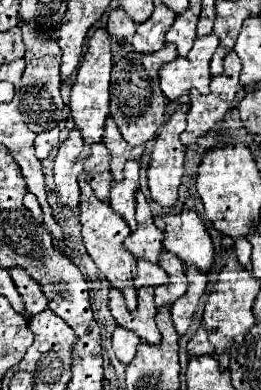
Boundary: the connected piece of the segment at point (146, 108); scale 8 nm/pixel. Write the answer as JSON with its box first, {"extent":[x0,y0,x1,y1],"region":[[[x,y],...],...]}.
{"extent":[110,45,178,147],"region":[[[164,45],[154,55],[126,55],[118,59],[112,67],[112,79],[110,79],[110,115],[116,121],[124,141],[130,147],[138,147],[150,139],[156,137],[158,129],[164,123],[164,111],[168,105],[168,99],[160,91],[158,81],[158,69],[164,63],[170,63],[178,57],[178,51],[174,45]]]}

